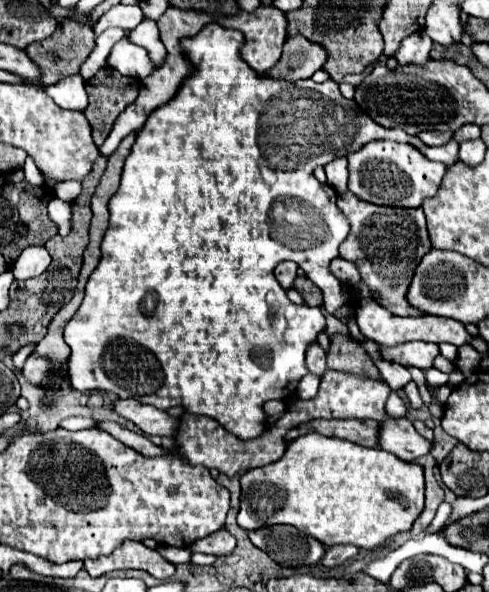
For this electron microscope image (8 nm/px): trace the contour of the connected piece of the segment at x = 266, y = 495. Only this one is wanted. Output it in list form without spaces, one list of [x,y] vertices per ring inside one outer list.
[[[306,433],[286,443],[286,451],[278,461],[240,475],[240,487],[240,527],[256,531],[262,525],[292,525],[326,547],[350,543],[362,549],[374,549],[388,537],[408,531],[424,509],[424,475],[420,465],[400,461],[382,449],[360,447],[348,441],[336,441],[334,437],[320,437],[318,433]]]

